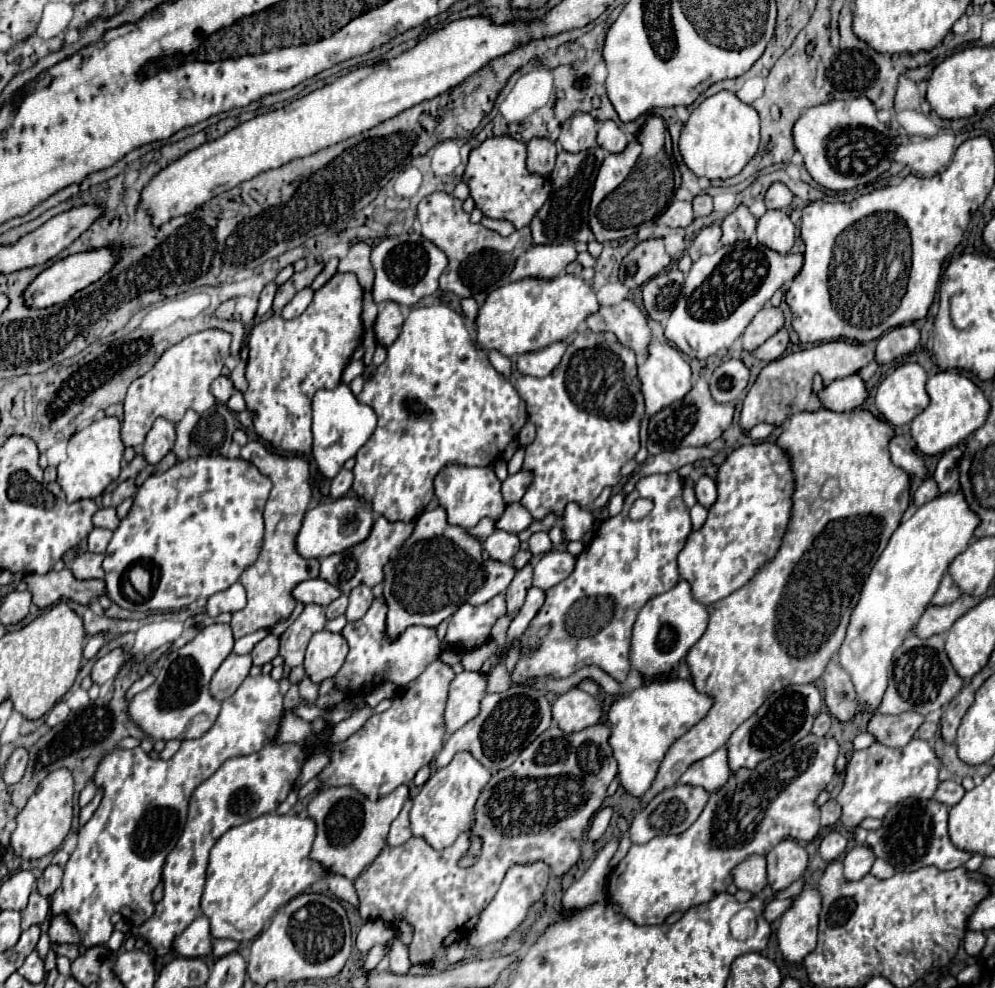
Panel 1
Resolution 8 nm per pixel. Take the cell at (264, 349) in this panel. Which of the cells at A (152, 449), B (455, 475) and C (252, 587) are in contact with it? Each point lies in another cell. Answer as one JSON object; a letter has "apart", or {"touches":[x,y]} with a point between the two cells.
{"A":"apart","B":"apart","C":{"touches":[279,451]}}

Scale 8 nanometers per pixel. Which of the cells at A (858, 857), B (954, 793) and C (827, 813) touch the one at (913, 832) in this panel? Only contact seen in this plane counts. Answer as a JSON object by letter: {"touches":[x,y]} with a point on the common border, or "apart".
{"A":{"touches":[871,849]},"B":{"touches":[941,802]},"C":"apart"}

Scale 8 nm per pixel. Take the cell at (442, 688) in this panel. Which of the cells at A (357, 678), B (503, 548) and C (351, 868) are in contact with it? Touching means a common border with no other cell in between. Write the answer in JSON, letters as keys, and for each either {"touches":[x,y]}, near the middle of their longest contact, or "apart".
{"A":{"touches":[419,675]},"B":"apart","C":{"touches":[365,795]}}

